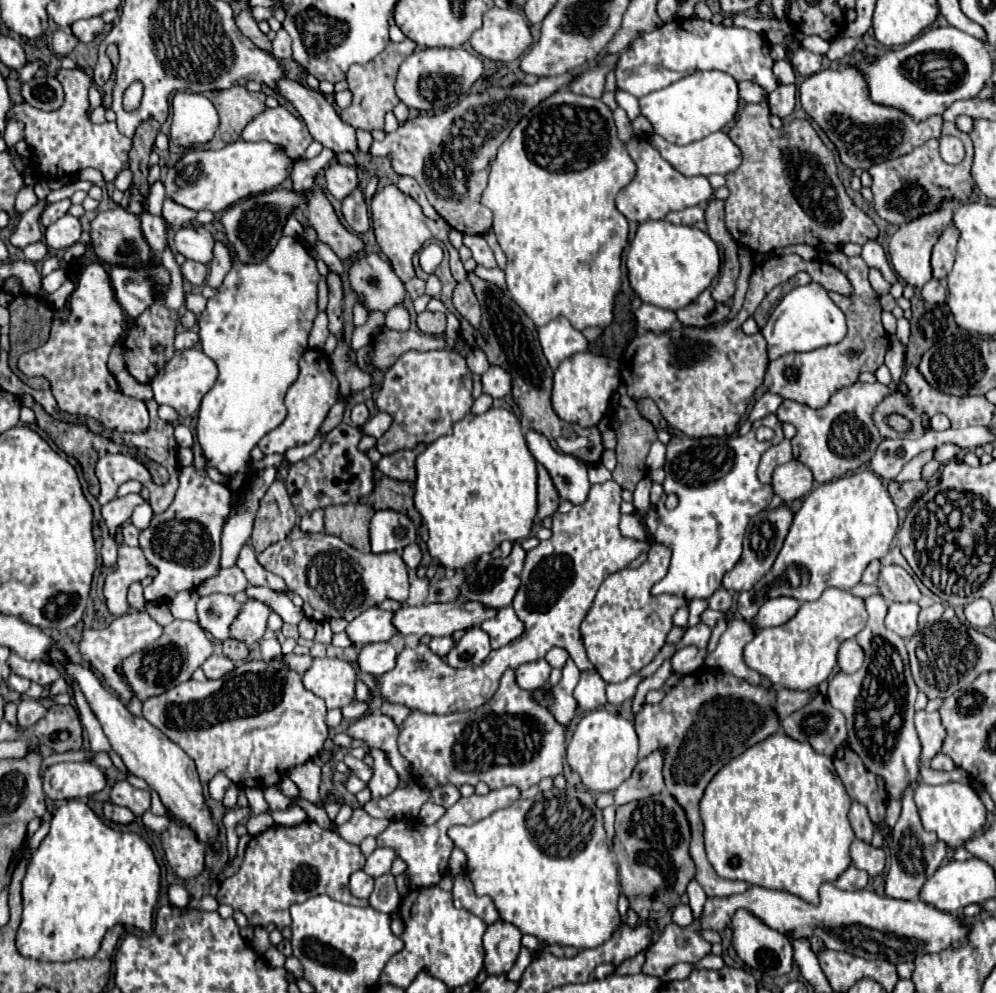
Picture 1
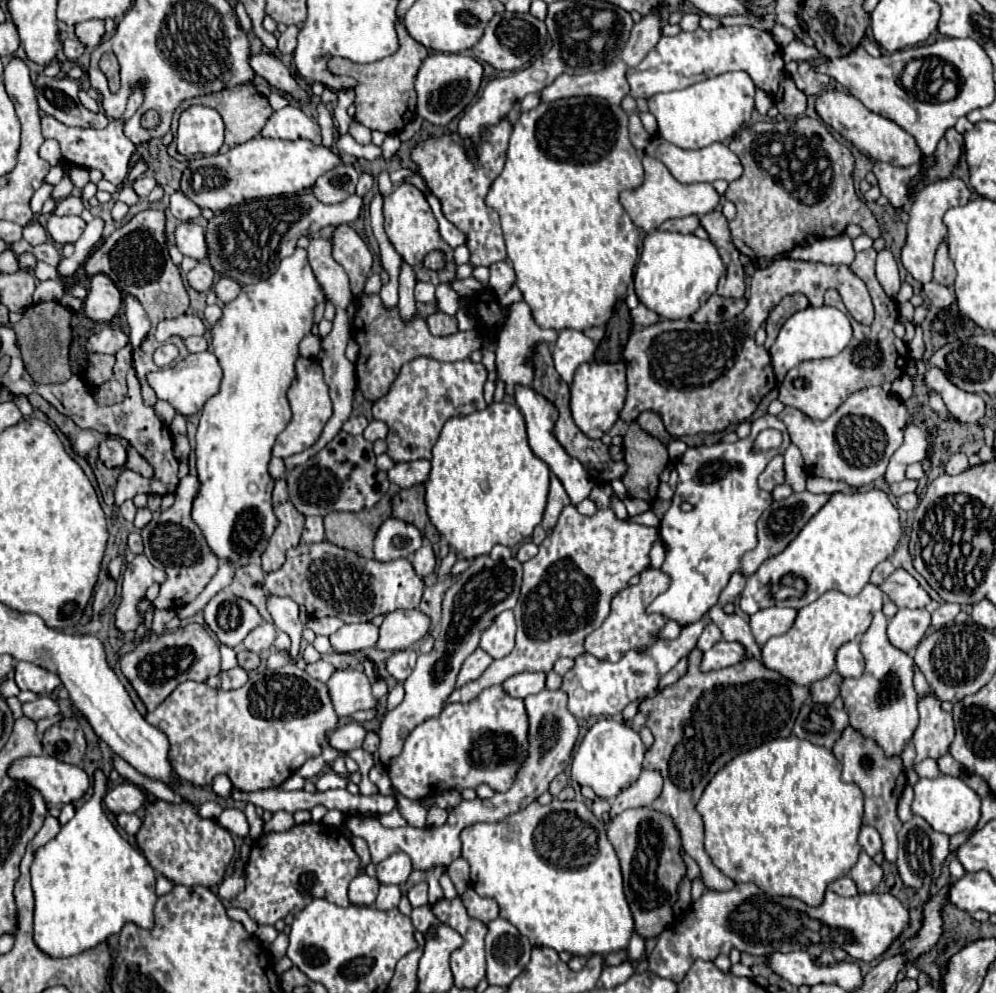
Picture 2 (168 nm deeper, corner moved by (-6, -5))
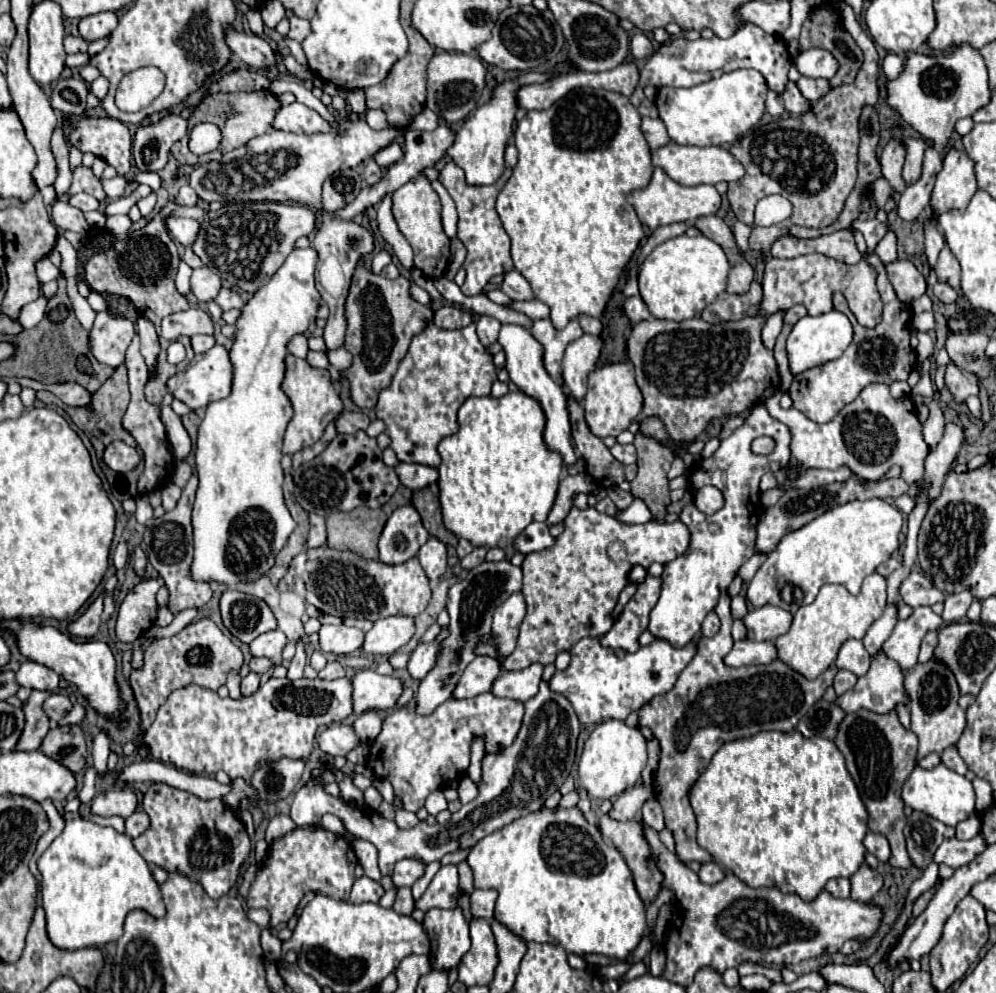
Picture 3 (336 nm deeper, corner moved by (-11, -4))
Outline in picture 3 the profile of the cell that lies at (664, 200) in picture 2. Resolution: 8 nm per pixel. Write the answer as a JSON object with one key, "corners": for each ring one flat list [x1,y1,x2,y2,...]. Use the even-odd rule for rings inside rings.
{"corners":[[655,168,651,182,641,188,635,190,627,196,629,204,635,208,639,220,649,226,651,230,665,226,665,224,673,224,673,222,695,222,699,216,711,216,719,210,721,206,721,196,715,190,715,186,681,186,677,182,673,182,661,168]]}

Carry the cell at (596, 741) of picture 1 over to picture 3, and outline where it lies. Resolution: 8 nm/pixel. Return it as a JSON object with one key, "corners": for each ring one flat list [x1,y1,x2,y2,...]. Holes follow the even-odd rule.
{"corners":[[621,720,601,722,585,742,579,760,579,782,587,790,589,798,611,798,615,794,633,788,647,764,647,742,639,728,629,728]]}

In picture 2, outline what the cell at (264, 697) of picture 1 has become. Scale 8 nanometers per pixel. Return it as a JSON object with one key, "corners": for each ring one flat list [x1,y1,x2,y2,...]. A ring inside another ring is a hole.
{"corners":[[288,659,288,663,278,671,250,671,248,683,232,691,212,689,206,683,184,681,174,689,174,693,166,697,164,703,160,703,152,713,146,715,146,721,168,735,172,745,170,757,180,779,196,787,208,787,212,785,216,775,228,775,236,789,260,791,280,787,308,759,320,755,326,735,338,725,338,715,332,709,326,685,318,679,312,679,296,665,296,661]]}

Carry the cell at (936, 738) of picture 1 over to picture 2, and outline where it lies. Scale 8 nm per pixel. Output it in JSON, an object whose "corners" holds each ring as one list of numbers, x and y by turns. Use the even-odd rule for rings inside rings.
{"corners":[[930,695,920,699,920,725,912,737,916,747,916,763,924,759,940,759,948,753,948,747,954,739,952,715,940,709,940,701]]}

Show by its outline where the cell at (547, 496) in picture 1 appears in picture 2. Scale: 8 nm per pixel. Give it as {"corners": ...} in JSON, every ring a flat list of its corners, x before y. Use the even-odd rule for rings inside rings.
{"corners":[[550,477,550,493,548,493,548,505,546,505,546,511,544,511,544,519,540,523,542,529,552,529,562,513,562,509,570,503,568,499,568,493,564,491,562,483,558,481,558,477]]}

